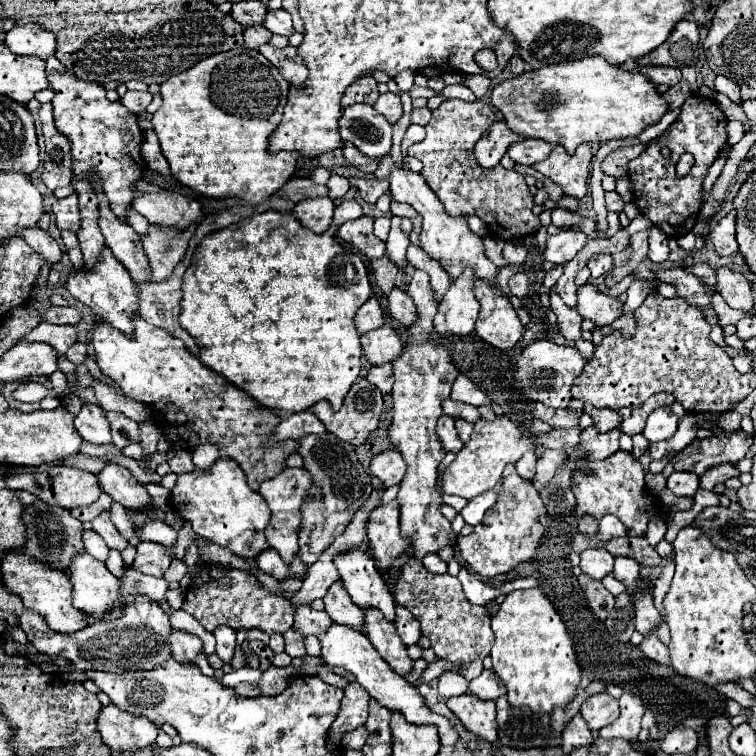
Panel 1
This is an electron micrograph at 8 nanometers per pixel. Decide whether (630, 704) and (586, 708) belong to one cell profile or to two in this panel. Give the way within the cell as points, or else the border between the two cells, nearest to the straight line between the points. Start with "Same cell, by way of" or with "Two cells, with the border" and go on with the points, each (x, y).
Two cells, with the border (596, 734), (599, 729), (612, 725), (619, 718), (620, 707), (618, 704), (618, 700)

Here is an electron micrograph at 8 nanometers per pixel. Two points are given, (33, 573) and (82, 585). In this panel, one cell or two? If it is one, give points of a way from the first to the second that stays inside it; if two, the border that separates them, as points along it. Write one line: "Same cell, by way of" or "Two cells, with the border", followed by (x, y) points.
Two cells, with the border (67, 573), (70, 577), (73, 586), (73, 605), (77, 609), (80, 609), (80, 612), (83, 612), (92, 620)

